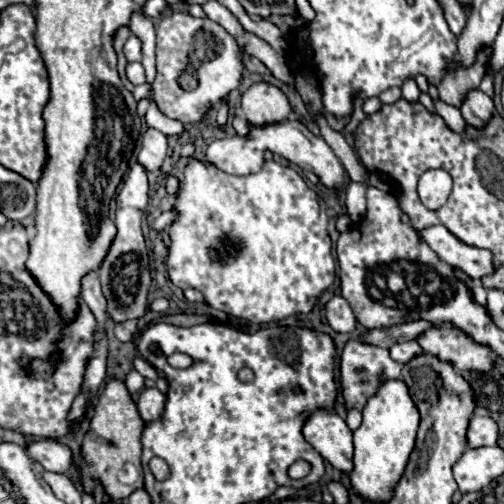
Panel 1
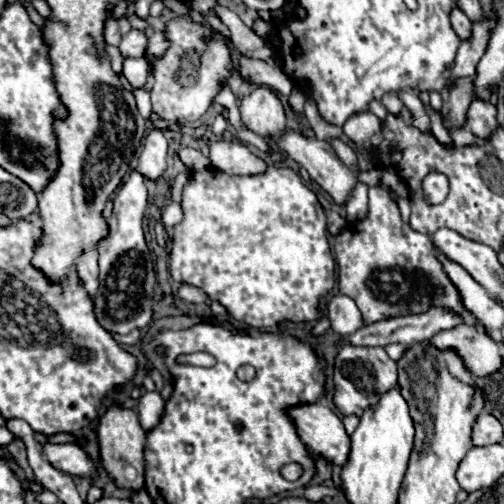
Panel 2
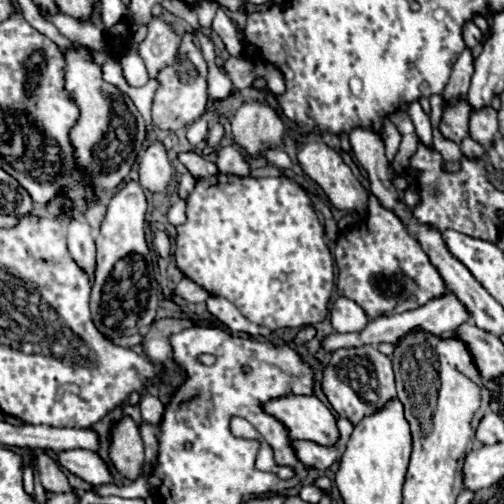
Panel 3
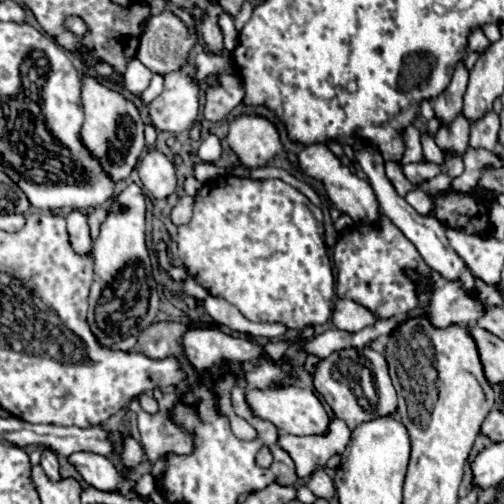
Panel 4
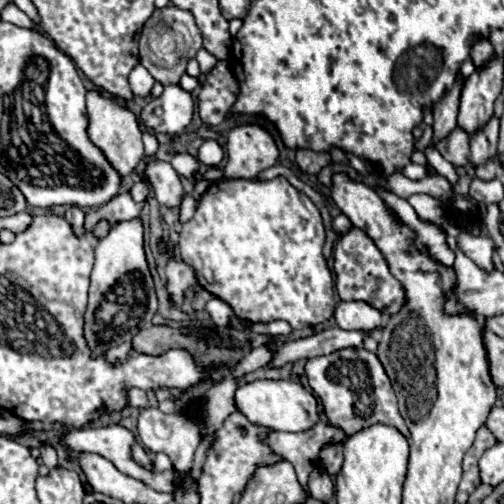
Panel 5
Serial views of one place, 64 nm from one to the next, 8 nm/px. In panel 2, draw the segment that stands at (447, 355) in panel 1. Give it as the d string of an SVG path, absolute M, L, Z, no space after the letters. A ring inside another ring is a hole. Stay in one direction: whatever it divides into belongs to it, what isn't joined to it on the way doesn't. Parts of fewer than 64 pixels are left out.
M462 322L456 328L438 332L430 344L434 348L452 348L474 376L490 376L502 366L502 348L498 356L500 344L488 334L478 332L472 324Z

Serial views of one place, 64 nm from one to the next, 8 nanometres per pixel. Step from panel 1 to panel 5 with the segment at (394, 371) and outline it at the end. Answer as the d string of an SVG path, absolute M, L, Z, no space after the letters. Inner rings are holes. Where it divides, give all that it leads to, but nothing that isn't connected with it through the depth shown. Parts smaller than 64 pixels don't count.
M366 348L336 350L328 356L318 356L308 360L306 374L314 394L320 396L324 404L328 422L334 426L340 426L346 432L346 436L352 436L354 432L366 426L384 422L384 424L396 426L408 438L408 430L398 412L398 400L396 400L394 388L384 372L384 366L380 364L374 352Z

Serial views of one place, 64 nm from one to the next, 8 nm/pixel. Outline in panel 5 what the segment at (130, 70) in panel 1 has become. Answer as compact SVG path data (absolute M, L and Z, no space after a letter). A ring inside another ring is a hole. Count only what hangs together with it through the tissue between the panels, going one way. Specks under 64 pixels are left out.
M136 64L136 68L132 68L128 82L130 82L134 96L148 96L152 90L152 84L154 84L152 76L148 76L148 70L142 64Z

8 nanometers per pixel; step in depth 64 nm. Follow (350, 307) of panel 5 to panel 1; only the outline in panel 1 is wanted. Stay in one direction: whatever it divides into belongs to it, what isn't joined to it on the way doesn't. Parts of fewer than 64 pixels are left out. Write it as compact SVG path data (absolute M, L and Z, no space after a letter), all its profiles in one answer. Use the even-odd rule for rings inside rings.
M334 296L330 302L326 302L324 312L326 312L326 320L334 332L354 332L356 314L342 296Z

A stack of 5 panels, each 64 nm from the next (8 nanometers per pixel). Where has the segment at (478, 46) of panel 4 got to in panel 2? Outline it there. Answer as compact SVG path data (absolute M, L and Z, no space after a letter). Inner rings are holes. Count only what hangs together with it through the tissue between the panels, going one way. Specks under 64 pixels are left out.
M454 8L454 10L452 10L450 24L452 24L454 32L456 32L462 40L468 40L468 38L470 38L470 28L472 28L472 22L468 20L468 16L466 16L460 8Z

